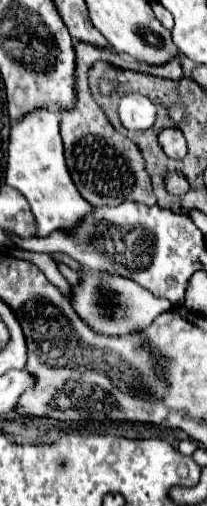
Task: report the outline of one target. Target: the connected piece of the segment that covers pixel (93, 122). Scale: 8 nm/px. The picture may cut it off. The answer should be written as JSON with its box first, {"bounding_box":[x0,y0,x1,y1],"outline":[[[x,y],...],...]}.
{"bounding_box":[61,41,183,205],"outline":[[[75,41],[75,105],[71,109],[61,111],[61,137],[65,147],[65,159],[67,169],[71,173],[71,179],[77,187],[77,191],[91,203],[91,205],[117,205],[125,199],[129,201],[141,201],[147,205],[155,205],[155,195],[151,191],[151,179],[145,173],[143,157],[139,147],[129,141],[127,137],[119,137],[119,133],[113,129],[113,125],[107,121],[101,107],[93,101],[89,87],[87,87],[87,71],[97,61],[103,59],[111,65],[123,63],[131,71],[139,73],[151,73],[167,79],[179,79],[183,77],[181,57],[173,57],[167,65],[147,65],[139,63],[123,53],[117,53],[115,49],[95,49],[95,45],[87,45],[81,41]]]}

